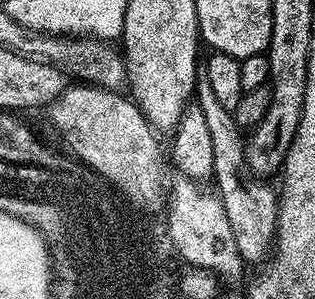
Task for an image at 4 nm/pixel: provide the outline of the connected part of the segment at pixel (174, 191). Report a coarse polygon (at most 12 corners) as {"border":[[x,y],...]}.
{"border":[[186,177],[167,191],[176,254],[219,277],[243,260],[226,210]]}

